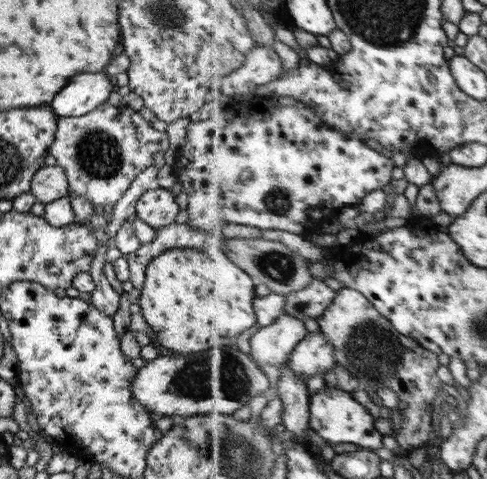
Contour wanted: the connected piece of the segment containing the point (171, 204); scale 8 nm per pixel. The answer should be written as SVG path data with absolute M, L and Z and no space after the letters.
M158 187L142 194L136 203L134 215L148 226L157 229L174 223L179 209L175 194Z

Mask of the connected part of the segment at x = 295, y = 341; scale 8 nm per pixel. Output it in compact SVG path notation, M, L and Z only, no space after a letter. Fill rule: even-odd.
M286 311L274 324L260 328L251 337L249 351L262 366L273 364L281 368L308 336L306 321Z

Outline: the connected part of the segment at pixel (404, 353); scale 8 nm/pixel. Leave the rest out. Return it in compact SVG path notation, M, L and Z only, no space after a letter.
M342 288L336 301L318 319L320 330L336 344L338 364L355 374L361 382L360 389L380 390L383 386L393 389L409 407L405 410L407 419L398 434L398 444L408 451L432 440L434 418L432 408L436 399L442 397L442 380L438 377L438 368L442 364L441 355L426 349L414 338L401 334L394 323L386 318L380 310L362 292L352 288Z

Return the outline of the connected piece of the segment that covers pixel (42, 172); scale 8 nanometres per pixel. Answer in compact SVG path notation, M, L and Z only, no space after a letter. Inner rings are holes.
M45 165L35 172L29 190L38 201L49 203L70 193L66 173L61 166Z

